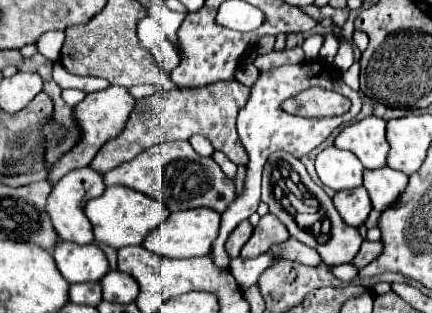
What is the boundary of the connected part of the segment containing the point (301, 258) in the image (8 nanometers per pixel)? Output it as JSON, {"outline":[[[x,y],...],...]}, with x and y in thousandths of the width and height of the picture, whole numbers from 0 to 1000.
{"outline":[[[669,760],[655,780],[632,780],[623,805],[632,805],[632,812],[646,805],[650,824],[674,824],[674,831],[688,831],[688,837],[711,843],[711,850],[738,850],[743,843],[743,818],[734,812],[734,799],[706,786],[701,773],[688,773],[683,760]]]}

